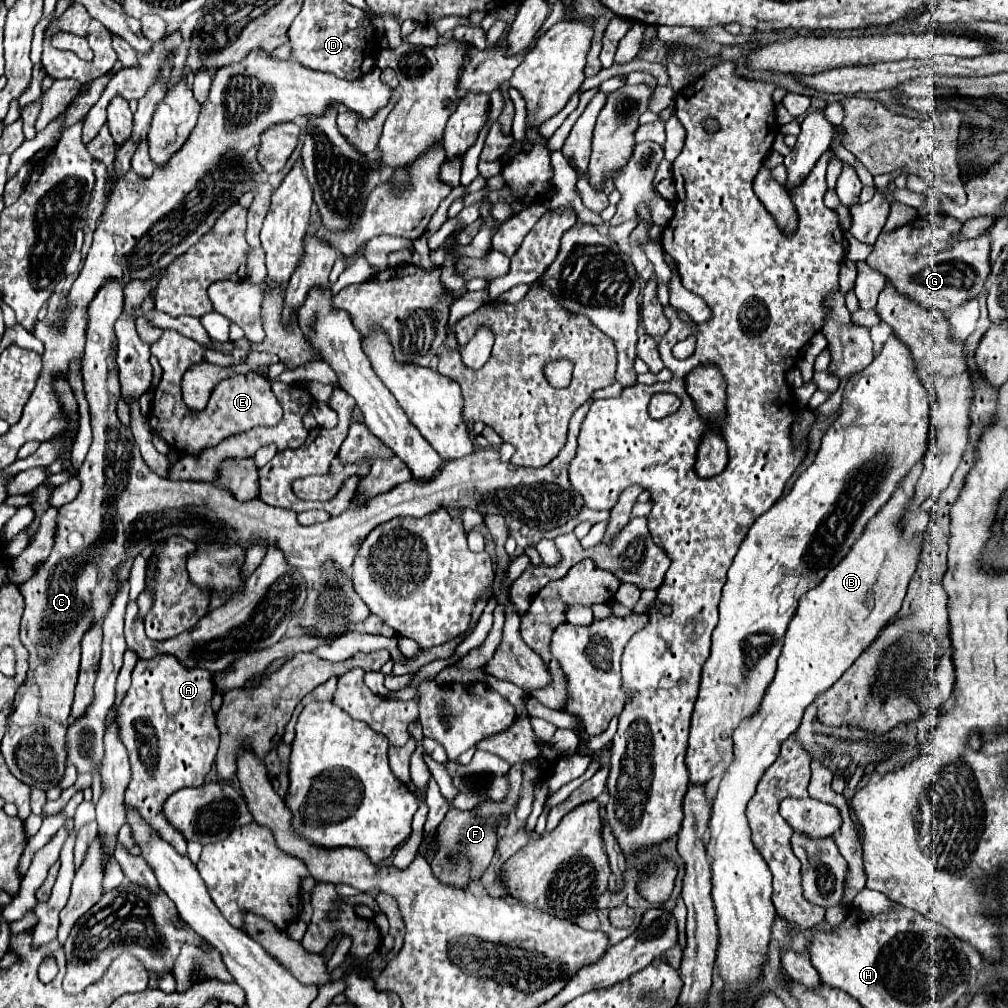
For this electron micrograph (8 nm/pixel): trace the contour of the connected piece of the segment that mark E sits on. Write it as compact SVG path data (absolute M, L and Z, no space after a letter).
M163 331L161 339L151 345L151 353L159 359L159 365L163 367L163 379L155 389L153 409L149 415L149 423L153 431L163 437L171 449L175 449L181 455L193 455L199 457L205 449L219 445L223 439L249 431L257 425L275 425L281 421L281 405L277 403L271 385L265 377L249 371L235 377L229 377L221 381L209 399L209 405L203 411L189 409L181 399L181 377L183 373L197 361L203 361L205 347L195 343L193 339L183 337L177 331Z

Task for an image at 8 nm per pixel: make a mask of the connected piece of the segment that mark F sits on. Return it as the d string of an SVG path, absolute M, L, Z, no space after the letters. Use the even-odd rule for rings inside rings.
M515 763L511 767L511 771L507 773L507 777L511 781L511 791L509 791L509 797L503 803L489 801L475 811L459 811L455 807L451 807L447 811L443 823L437 829L437 853L431 861L433 875L441 883L465 887L471 879L479 879L485 873L485 869L491 863L495 845L499 841L497 839L497 829L507 825L507 819L515 811L515 805L519 801L519 789L521 789L521 779L523 779L521 767L523 767L523 763ZM447 855L453 855L453 859L449 859ZM453 861L457 861L457 863L453 863Z

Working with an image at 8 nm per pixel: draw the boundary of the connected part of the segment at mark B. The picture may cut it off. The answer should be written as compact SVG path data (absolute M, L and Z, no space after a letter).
M899 487L887 505L869 521L849 555L829 571L821 585L799 599L799 609L785 635L785 647L779 657L775 679L767 687L757 713L743 719L733 733L735 757L723 775L713 803L711 839L707 843L707 853L713 857L713 903L721 933L717 963L725 983L725 1005L731 1005L731 1001L737 995L743 995L743 991L759 977L761 967L767 961L765 953L775 919L775 907L771 903L771 871L765 859L761 859L757 847L753 847L745 815L747 803L753 799L761 775L775 763L781 743L799 727L805 709L857 661L857 657L901 609L907 583L917 569L923 547L921 537L903 537L905 533L901 531L899 519L907 509L909 499L911 495Z

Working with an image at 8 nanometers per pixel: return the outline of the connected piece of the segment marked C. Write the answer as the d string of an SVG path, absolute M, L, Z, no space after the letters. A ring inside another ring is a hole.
M105 283L101 291L95 295L95 299L89 305L89 325L87 325L87 345L85 345L85 357L83 357L83 391L85 399L89 403L89 415L91 415L91 429L93 429L93 443L89 447L89 453L77 473L77 479L81 481L81 489L77 497L59 507L55 535L53 535L53 549L47 561L41 565L41 571L37 571L29 581L19 585L19 591L25 599L25 613L21 619L21 641L29 649L29 673L27 681L19 687L15 695L15 709L9 715L7 733L1 743L1 753L5 757L5 763L9 771L25 785L39 787L43 791L57 787L61 781L61 775L65 771L67 761L67 749L65 749L65 735L69 729L69 715L71 715L71 703L73 693L77 685L79 675L79 657L81 657L81 637L83 633L97 621L101 621L103 613L95 613L93 599L113 599L113 593L119 591L119 585L129 579L129 571L133 565L133 559L149 547L157 539L167 539L171 535L181 535L189 541L203 541L203 539L215 539L221 531L231 529L241 535L241 543L245 543L245 549L249 549L255 541L263 541L265 545L275 545L283 551L285 559L293 567L311 567L321 569L327 559L335 561L335 567L339 571L351 571L353 559L369 531L373 527L379 527L381 523L395 519L395 517L425 517L429 513L435 513L437 509L475 509L483 515L501 515L501 517L513 517L519 519L529 529L547 531L561 527L569 517L577 515L583 507L583 499L579 493L573 491L569 479L567 479L567 465L575 457L577 449L577 435L579 427L589 411L591 399L581 405L569 423L567 443L559 451L559 455L543 469L525 469L515 467L513 463L503 463L499 459L499 449L481 449L473 457L459 459L453 463L447 463L441 473L433 481L407 481L399 483L387 493L381 493L365 503L365 507L351 507L343 511L339 517L331 517L325 523L317 523L311 527L303 527L297 523L297 517L293 511L277 509L265 505L261 499L253 499L247 503L237 501L233 495L229 495L225 489L215 487L215 483L201 483L201 481L167 481L159 477L155 471L149 471L149 465L143 463L141 453L137 451L137 443L117 417L117 401L119 401L119 375L117 375L117 361L115 361L115 333L113 323L117 321L117 315L123 313L123 289L119 283ZM183 507L191 507L191 513L175 513Z

